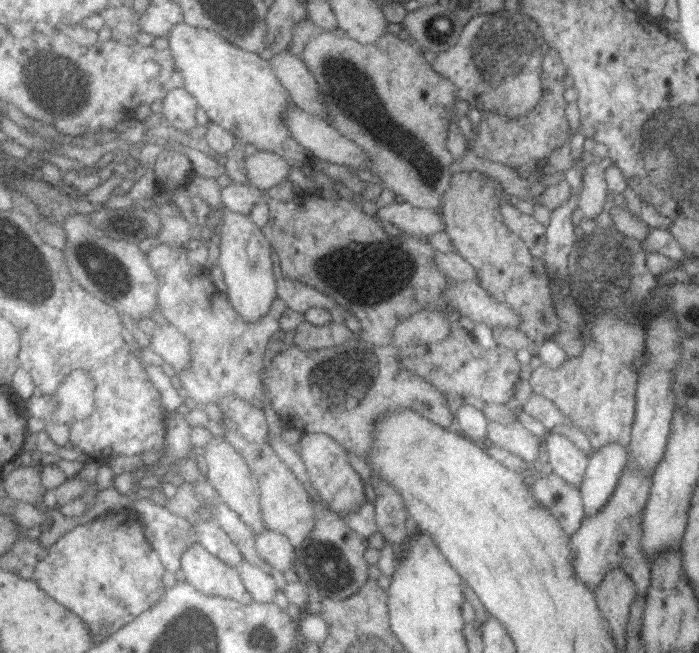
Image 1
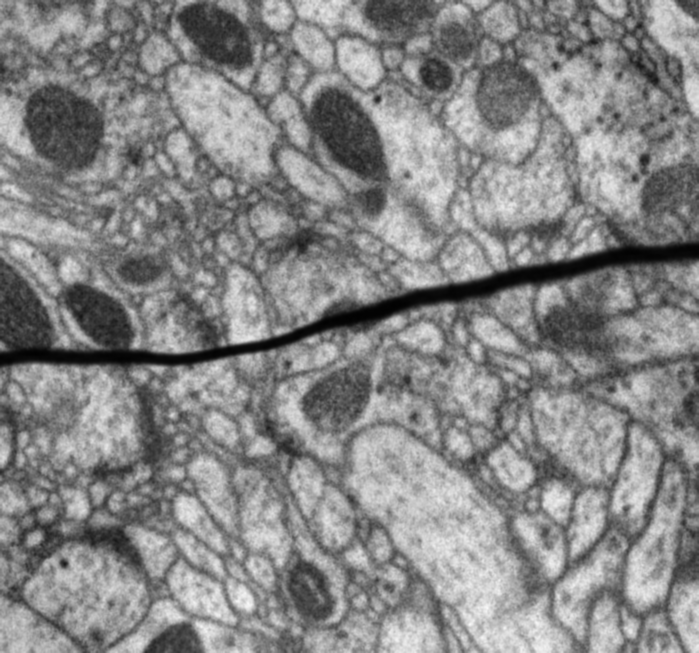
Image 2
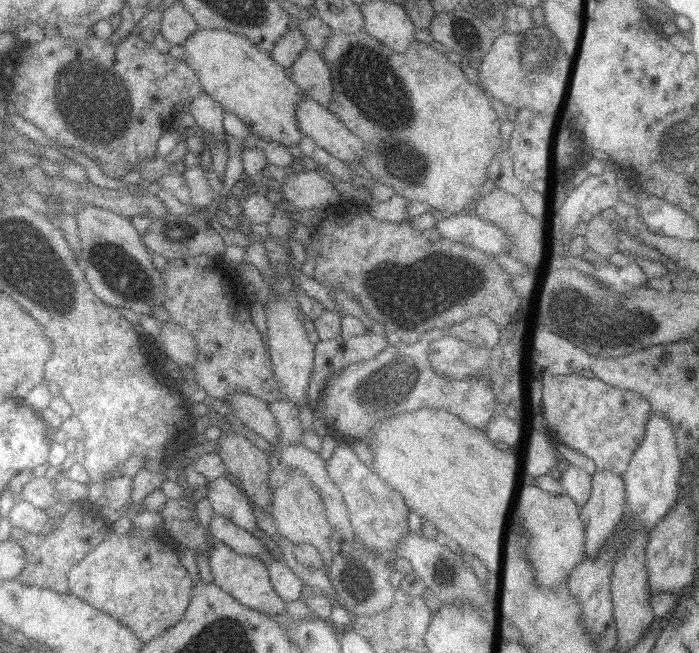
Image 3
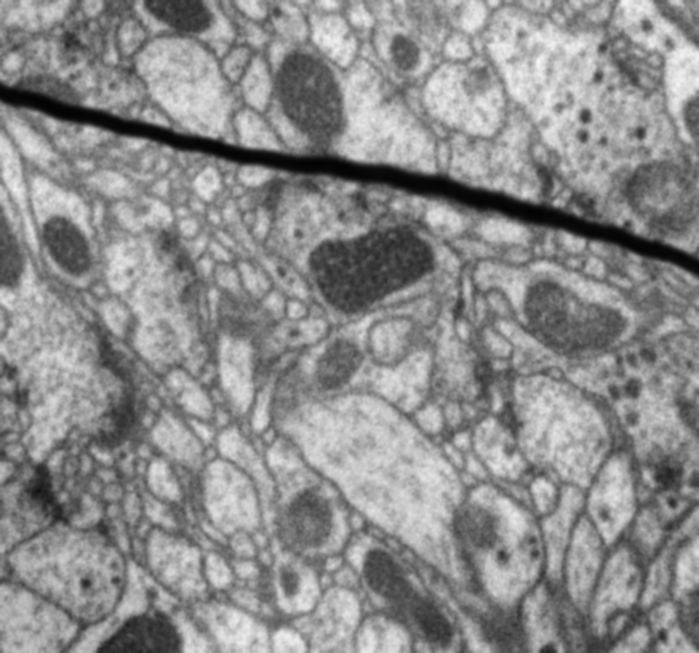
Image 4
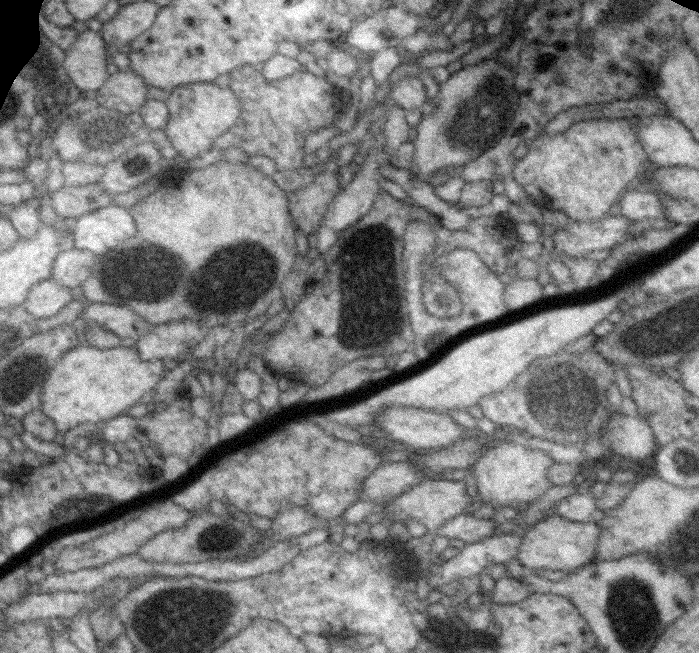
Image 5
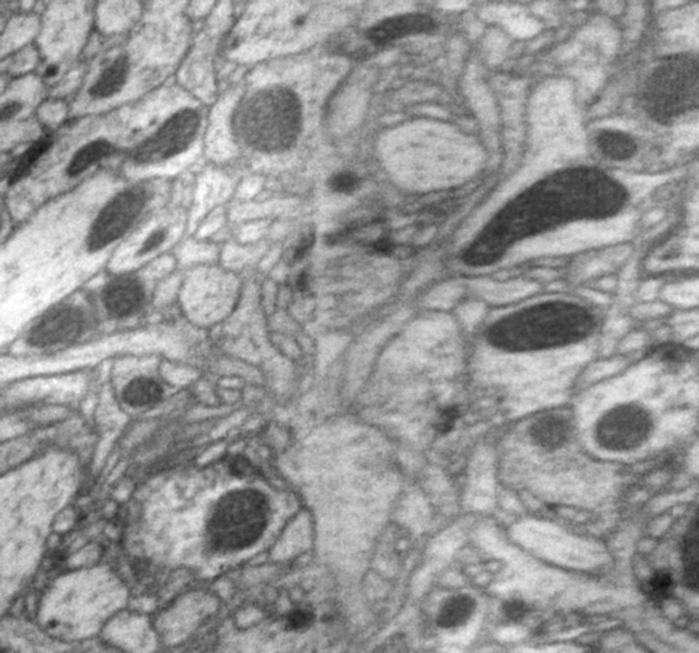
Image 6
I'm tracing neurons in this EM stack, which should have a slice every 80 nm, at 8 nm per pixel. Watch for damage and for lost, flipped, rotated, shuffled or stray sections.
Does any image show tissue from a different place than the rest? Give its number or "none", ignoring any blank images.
6

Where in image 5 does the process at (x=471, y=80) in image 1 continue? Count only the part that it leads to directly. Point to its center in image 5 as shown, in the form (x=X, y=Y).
(x=200, y=112)

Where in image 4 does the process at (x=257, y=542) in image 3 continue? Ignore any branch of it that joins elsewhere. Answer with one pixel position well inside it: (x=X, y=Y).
(x=161, y=514)

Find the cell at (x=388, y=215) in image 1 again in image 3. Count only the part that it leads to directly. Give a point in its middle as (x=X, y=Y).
(x=470, y=230)

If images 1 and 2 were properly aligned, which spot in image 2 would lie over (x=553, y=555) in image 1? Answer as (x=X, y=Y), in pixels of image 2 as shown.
(x=541, y=592)

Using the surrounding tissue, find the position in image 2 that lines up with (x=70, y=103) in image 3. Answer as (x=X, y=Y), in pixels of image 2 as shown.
(x=44, y=132)

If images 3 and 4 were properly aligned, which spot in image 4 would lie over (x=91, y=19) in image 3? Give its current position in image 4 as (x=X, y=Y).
(x=49, y=30)

